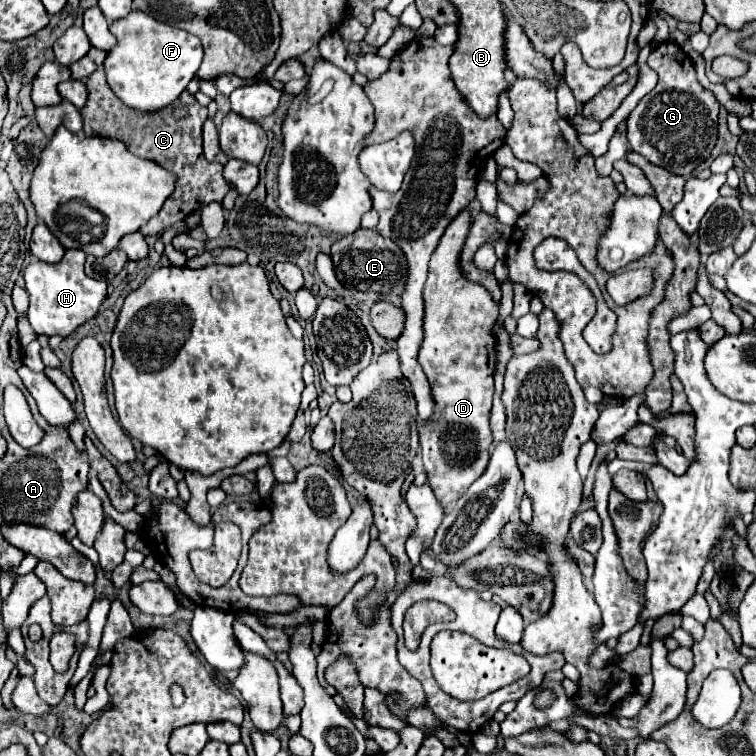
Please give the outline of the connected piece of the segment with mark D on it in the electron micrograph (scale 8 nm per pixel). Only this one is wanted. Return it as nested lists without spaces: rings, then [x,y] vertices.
[[[463,210],[453,218],[431,256],[423,290],[425,336],[417,358],[435,402],[433,416],[419,424],[419,444],[429,486],[445,512],[485,472],[493,444],[489,410],[493,400],[495,336],[491,326],[499,306],[481,284],[469,282],[459,270],[459,252],[469,230],[469,216],[469,210]]]

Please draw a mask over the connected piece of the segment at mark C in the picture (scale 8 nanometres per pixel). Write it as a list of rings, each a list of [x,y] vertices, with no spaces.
[[[95,70],[87,82],[87,104],[81,108],[83,116],[83,130],[89,136],[101,136],[111,140],[121,140],[127,144],[129,152],[135,156],[141,156],[145,160],[153,160],[165,170],[171,170],[177,176],[173,194],[165,200],[163,208],[157,212],[155,218],[149,220],[147,226],[143,226],[143,234],[159,234],[167,226],[173,226],[177,222],[183,222],[191,212],[211,204],[211,202],[223,202],[225,194],[229,192],[229,184],[223,178],[223,166],[207,162],[203,156],[203,140],[201,130],[207,120],[207,108],[201,106],[195,96],[191,96],[187,90],[179,94],[179,98],[165,106],[163,110],[155,112],[141,112],[135,108],[125,106],[115,92],[109,88],[105,80],[103,70]]]

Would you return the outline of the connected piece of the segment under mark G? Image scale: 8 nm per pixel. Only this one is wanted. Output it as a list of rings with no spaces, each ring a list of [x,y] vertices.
[[[661,42],[653,48],[647,64],[659,74],[657,86],[645,94],[627,118],[627,140],[631,150],[651,164],[671,174],[691,178],[693,172],[711,158],[717,142],[717,114],[721,104],[711,90],[705,90],[697,78],[691,58],[673,42]]]

